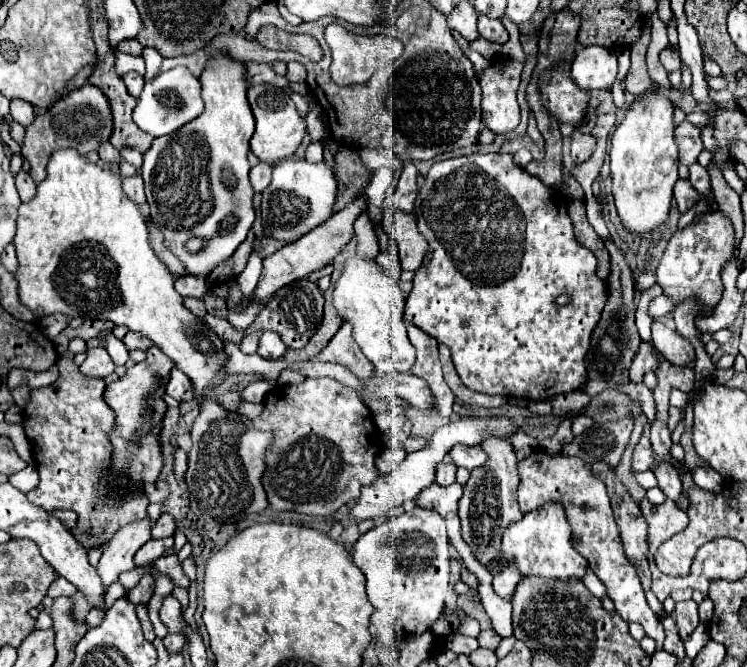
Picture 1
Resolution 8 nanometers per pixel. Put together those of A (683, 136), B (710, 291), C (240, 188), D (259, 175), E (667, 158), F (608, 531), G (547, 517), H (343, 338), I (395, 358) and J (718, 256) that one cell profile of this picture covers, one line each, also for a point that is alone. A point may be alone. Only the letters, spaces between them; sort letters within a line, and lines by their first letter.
A
B J
C
D
E
F
G
H
I

